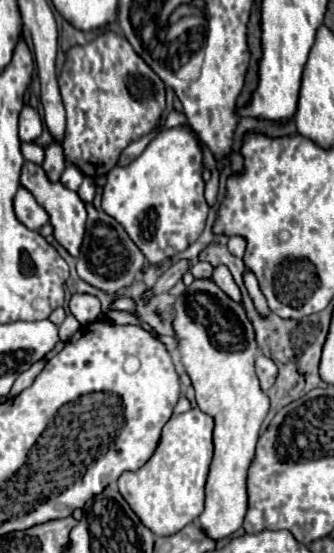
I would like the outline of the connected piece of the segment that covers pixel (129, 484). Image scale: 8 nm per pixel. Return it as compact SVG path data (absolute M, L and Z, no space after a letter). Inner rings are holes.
M198 407L182 413L172 415L172 419L164 425L162 439L154 455L148 459L146 465L142 465L138 471L122 473L118 479L118 489L122 497L128 501L132 511L140 517L140 521L154 533L154 535L174 535L180 529L184 529L188 523L196 521L204 509L204 483L208 477L208 467L212 461L212 429L214 419L200 411Z

